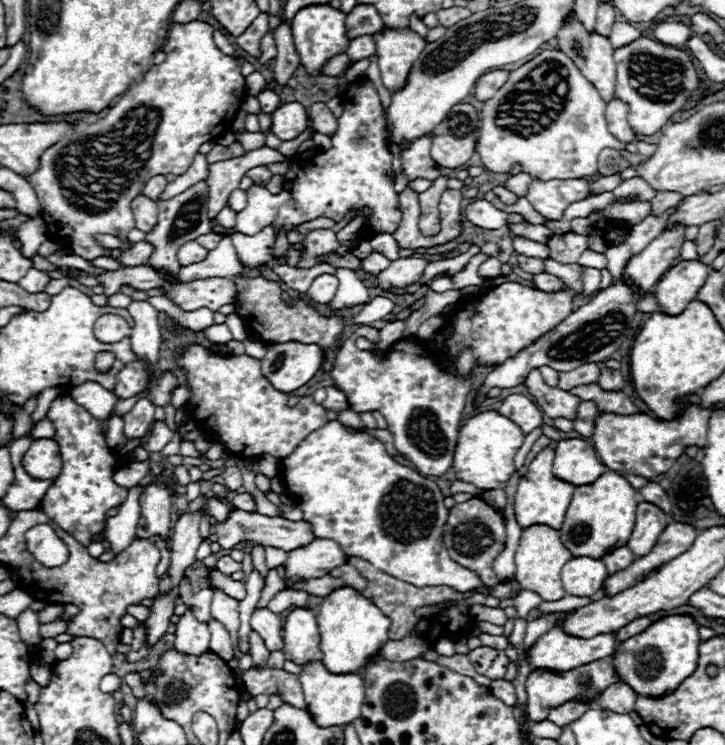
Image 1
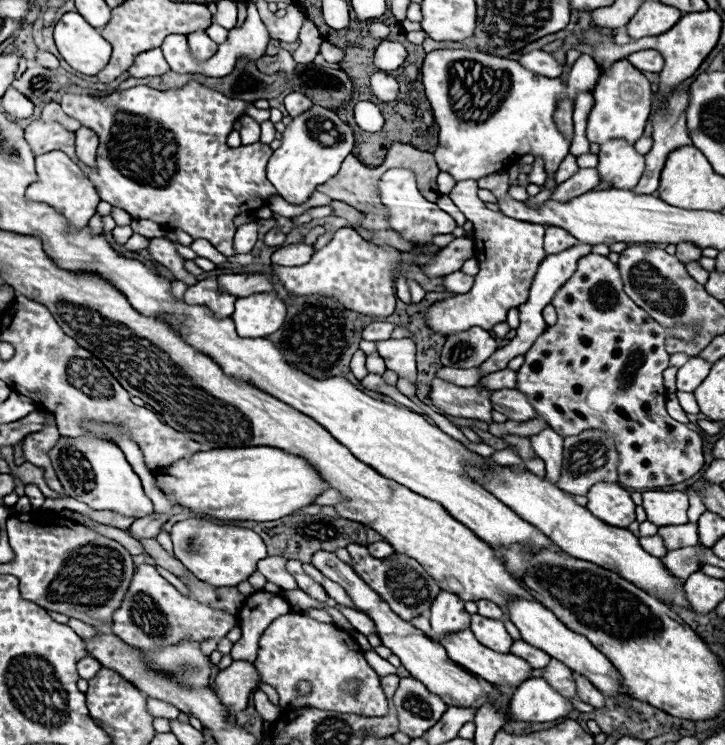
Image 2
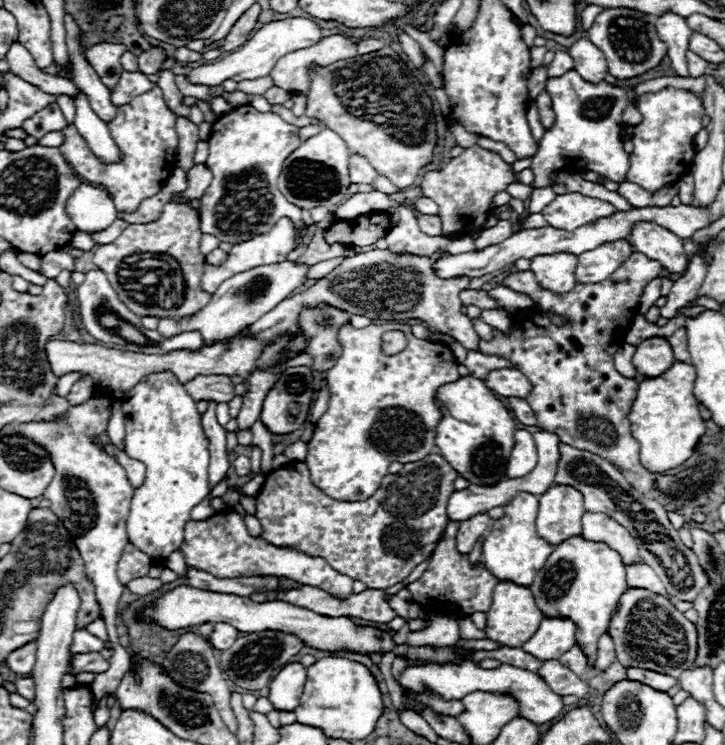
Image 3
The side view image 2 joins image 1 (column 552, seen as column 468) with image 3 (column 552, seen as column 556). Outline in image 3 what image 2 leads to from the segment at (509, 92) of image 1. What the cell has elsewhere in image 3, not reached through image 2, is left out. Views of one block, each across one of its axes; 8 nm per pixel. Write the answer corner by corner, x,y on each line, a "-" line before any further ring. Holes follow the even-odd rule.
576,70
562,74
558,78
548,78
546,90
552,98
552,108
556,114
556,124
552,130
544,132
542,140
538,142
536,156
532,158
530,169
534,174
534,188
552,186
548,182
548,174
552,170
570,166
578,170
592,170
602,178
612,182
622,182
626,178
630,158
622,148
622,112
628,106
630,98
628,92
632,88
612,86
606,80
598,84
586,82

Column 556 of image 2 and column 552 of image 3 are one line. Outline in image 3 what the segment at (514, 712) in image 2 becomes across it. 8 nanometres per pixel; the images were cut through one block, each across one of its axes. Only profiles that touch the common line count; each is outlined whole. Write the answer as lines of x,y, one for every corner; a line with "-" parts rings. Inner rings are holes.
464,660
460,664
434,664
434,662
426,662
426,664
414,664
408,666
402,674
400,674
400,684
402,688
414,690
414,692
432,692
442,696
444,700
462,700
466,694
470,692
500,692
500,694
510,694
518,704
520,704
520,712
518,716
536,722
536,724
546,724
550,720
556,720
562,714
564,702
562,696
554,694
552,690
548,690
548,684
534,672
528,670
520,670
508,664
502,664
498,668
486,670
476,666
472,660

